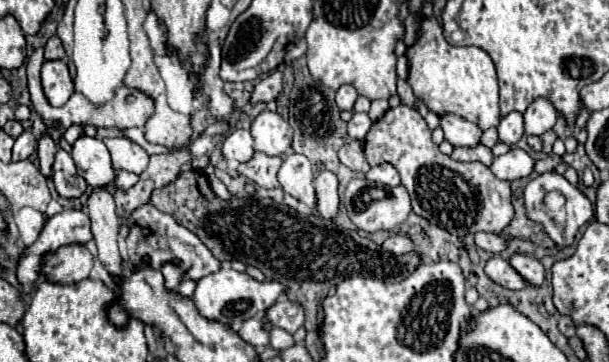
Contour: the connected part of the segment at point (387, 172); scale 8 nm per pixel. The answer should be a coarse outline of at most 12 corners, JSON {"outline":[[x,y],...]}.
{"outline":[[379,164],[365,174],[371,182],[397,186],[399,174],[391,164]]}

